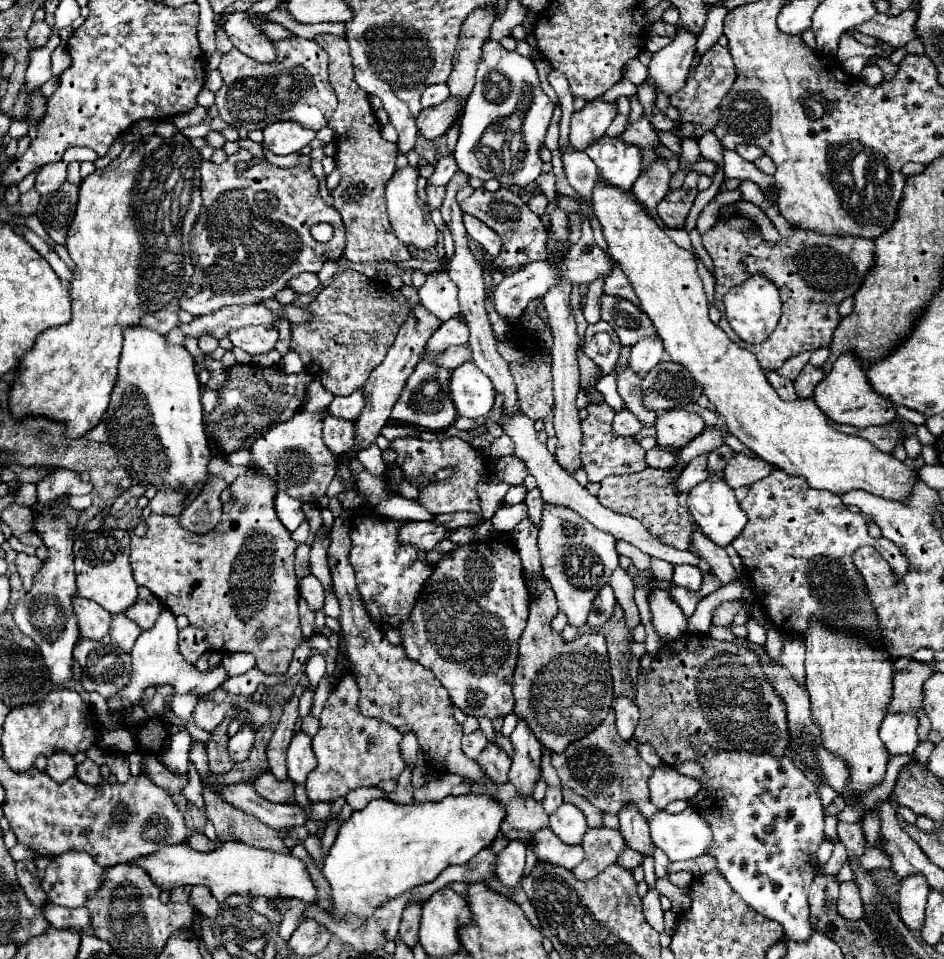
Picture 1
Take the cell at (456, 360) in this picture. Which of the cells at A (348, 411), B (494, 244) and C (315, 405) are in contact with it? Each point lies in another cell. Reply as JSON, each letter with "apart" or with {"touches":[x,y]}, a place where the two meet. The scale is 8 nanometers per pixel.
{"A":"apart","B":"apart","C":"apart"}

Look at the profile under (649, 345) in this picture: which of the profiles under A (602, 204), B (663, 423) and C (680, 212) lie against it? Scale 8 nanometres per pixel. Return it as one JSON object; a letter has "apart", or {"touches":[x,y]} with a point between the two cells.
{"A":{"touches":[662,345]},"B":"apart","C":"apart"}

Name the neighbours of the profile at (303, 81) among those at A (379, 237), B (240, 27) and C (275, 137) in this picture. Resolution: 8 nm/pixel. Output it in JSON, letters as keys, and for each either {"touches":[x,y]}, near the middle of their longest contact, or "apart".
{"A":{"touches":[328,78]},"B":{"touches":[254,58]},"C":{"touches":[294,121]}}

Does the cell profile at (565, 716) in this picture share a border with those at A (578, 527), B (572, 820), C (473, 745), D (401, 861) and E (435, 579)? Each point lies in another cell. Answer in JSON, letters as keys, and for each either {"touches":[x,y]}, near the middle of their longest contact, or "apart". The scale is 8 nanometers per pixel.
{"A":{"touches":[554,594]},"B":"apart","C":"apart","D":"apart","E":{"touches":[517,657]}}

